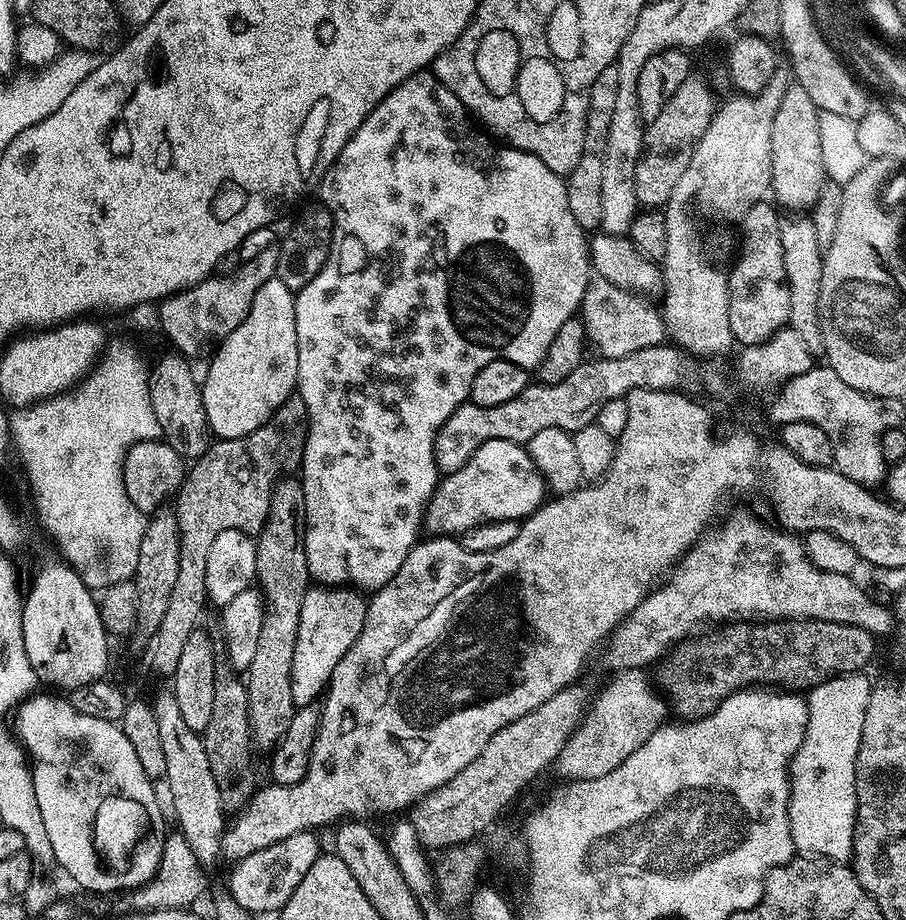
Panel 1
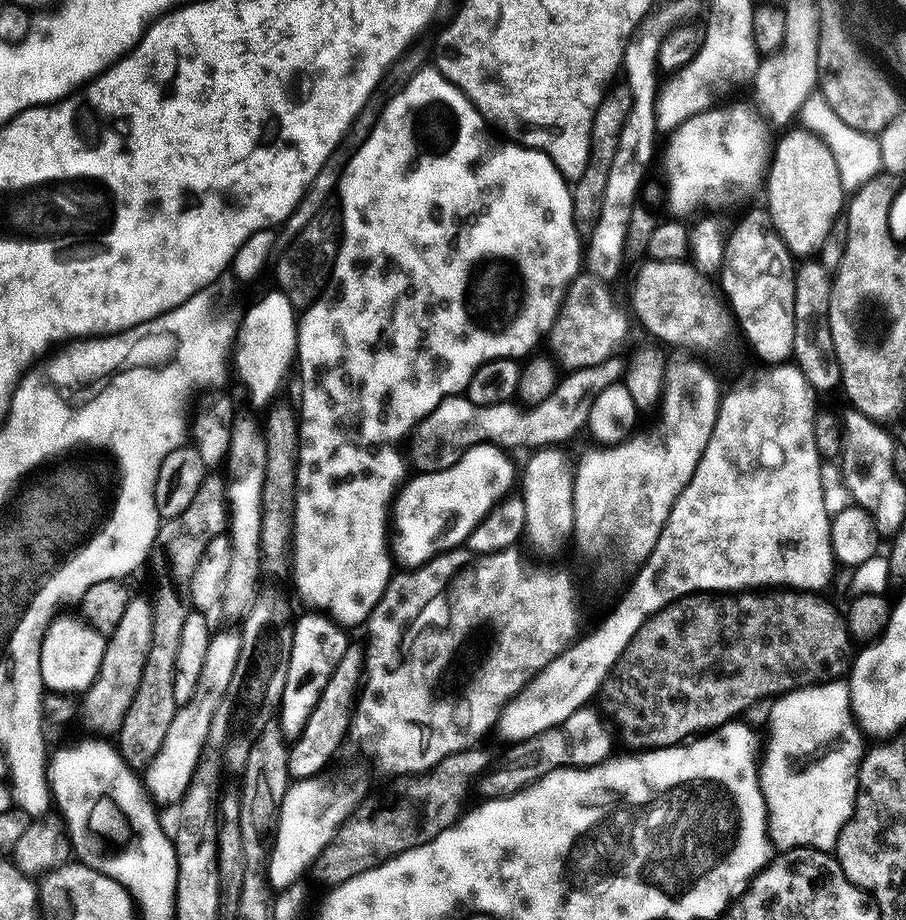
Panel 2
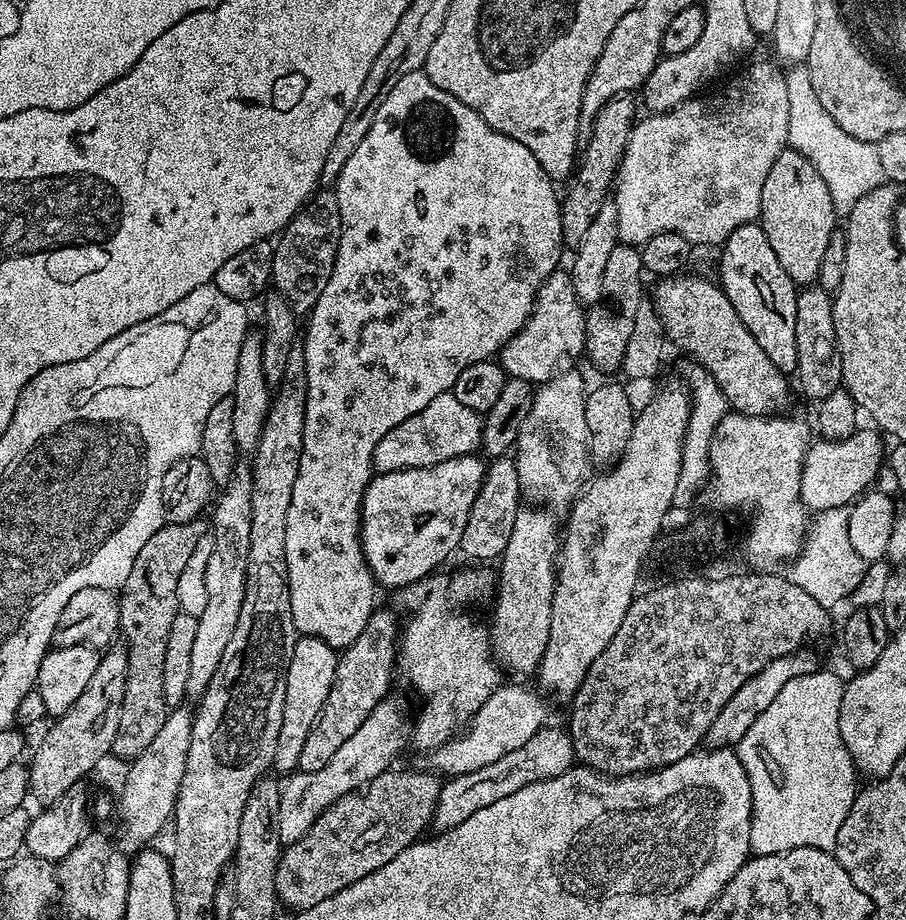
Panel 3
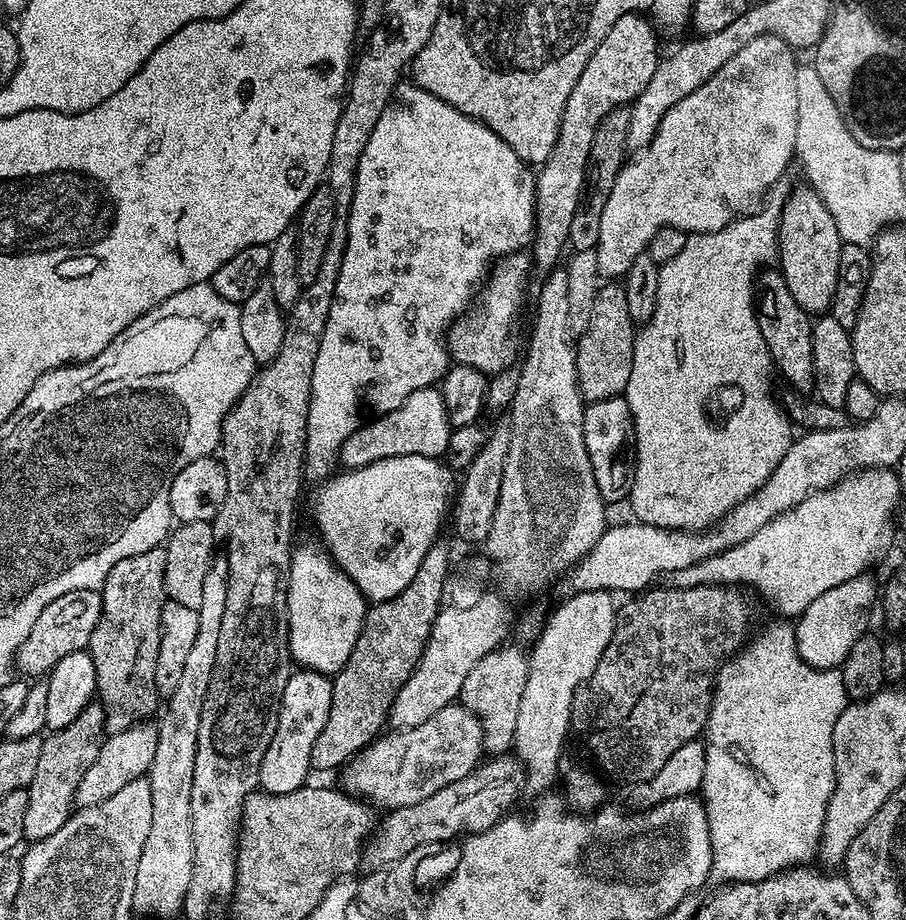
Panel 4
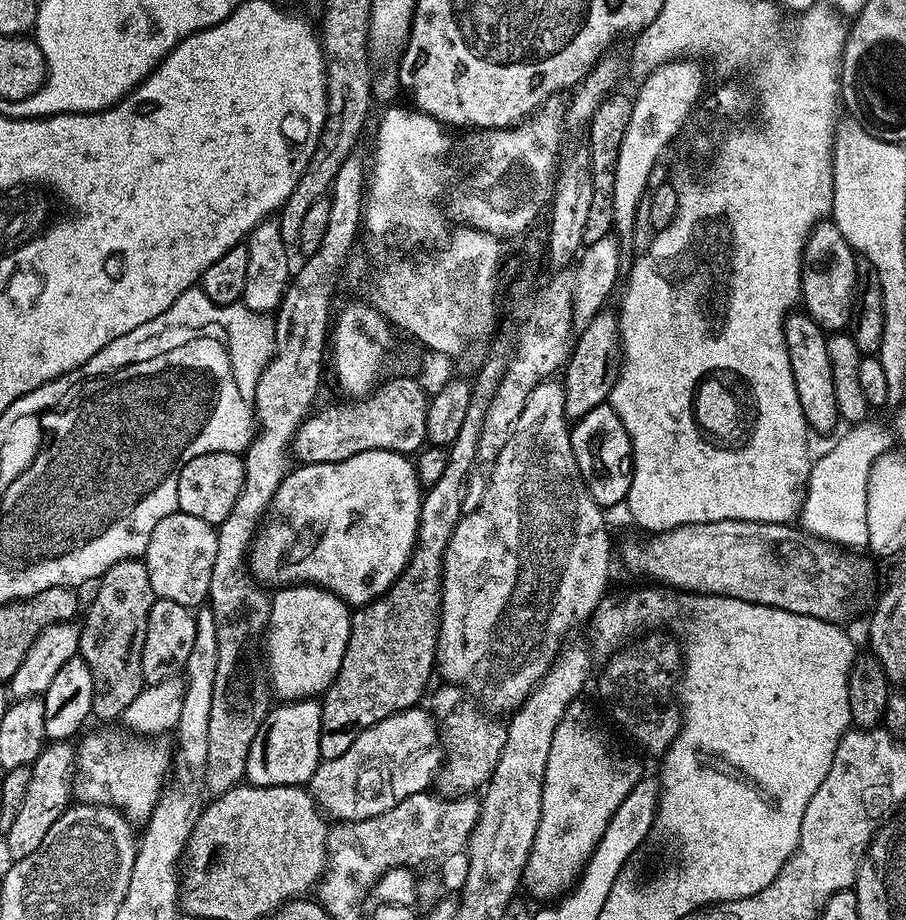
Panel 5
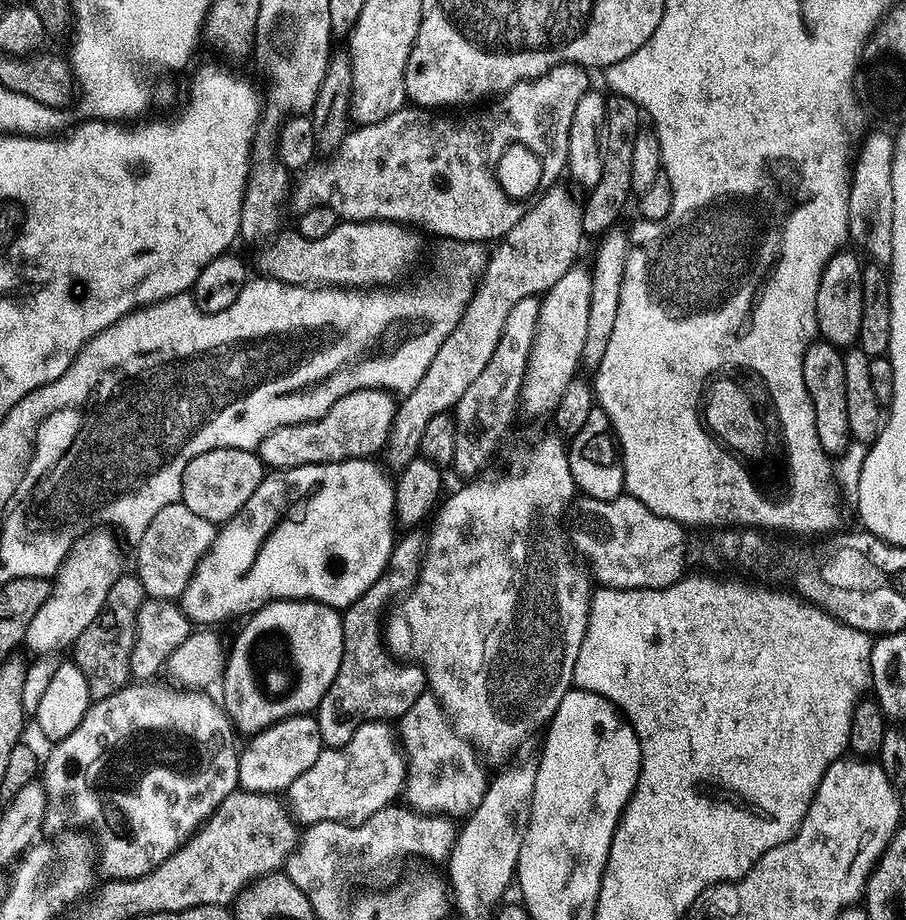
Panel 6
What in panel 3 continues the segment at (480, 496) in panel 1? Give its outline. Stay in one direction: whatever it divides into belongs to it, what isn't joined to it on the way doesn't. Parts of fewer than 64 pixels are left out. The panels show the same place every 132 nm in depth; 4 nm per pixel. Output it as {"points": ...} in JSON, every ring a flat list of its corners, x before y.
{"points":[[469,454,458,458,450,458,446,462,438,462,438,466,430,466,429,468,407,468,397,472,381,472,373,475,372,480,368,483,368,488,364,492,364,502,360,509,360,544,364,548,364,557,368,567,372,569,372,578,381,589,392,588,391,590,399,590,418,582,424,576,433,575,439,569,436,567,452,551,455,553,459,549,462,530,466,530,466,518,470,518,470,506,474,506,474,498,478,498,478,490,484,481,485,467,485,461,479,455]]}

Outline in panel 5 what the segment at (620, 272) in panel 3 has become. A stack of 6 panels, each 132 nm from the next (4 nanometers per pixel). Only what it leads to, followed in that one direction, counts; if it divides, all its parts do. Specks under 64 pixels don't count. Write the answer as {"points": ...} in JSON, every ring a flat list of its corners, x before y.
{"points":[[605,310,599,312,585,328,579,329,572,345,572,355,562,372,562,383,564,393,566,394,566,414,569,421,575,422,581,420,594,406,609,403,614,386,620,377,620,366,624,363,624,346,620,342,620,317,615,311]]}

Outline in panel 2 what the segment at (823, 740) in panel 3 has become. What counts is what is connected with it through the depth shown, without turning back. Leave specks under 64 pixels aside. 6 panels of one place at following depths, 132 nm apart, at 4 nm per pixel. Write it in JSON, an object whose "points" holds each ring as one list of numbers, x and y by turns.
{"points":[[843,679,829,680,819,684,809,684,807,688,796,688,792,692,785,692,783,696,775,697,772,704,772,738,770,750,766,754,766,760,762,762,760,771,760,789,764,795,764,801,768,807,768,828,775,847,780,850,790,848,816,848,819,852,832,852,838,842,838,834,842,826,852,817,852,811,856,805,856,769,860,766,860,758,866,751,863,744,862,733,859,724,854,722,852,698,848,692,847,683]]}

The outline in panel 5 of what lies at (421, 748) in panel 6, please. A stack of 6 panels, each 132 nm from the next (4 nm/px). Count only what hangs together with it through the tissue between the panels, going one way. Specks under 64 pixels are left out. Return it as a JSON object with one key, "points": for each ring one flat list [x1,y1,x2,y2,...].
{"points":[[444,682,441,685,436,693,431,693,430,705,437,725,442,726,446,755,438,773,438,788,440,784,439,791,446,796,472,794,483,789,494,774,494,766,498,766,498,758,502,758,502,746,506,746,508,726,503,719,485,711,459,684]]}

